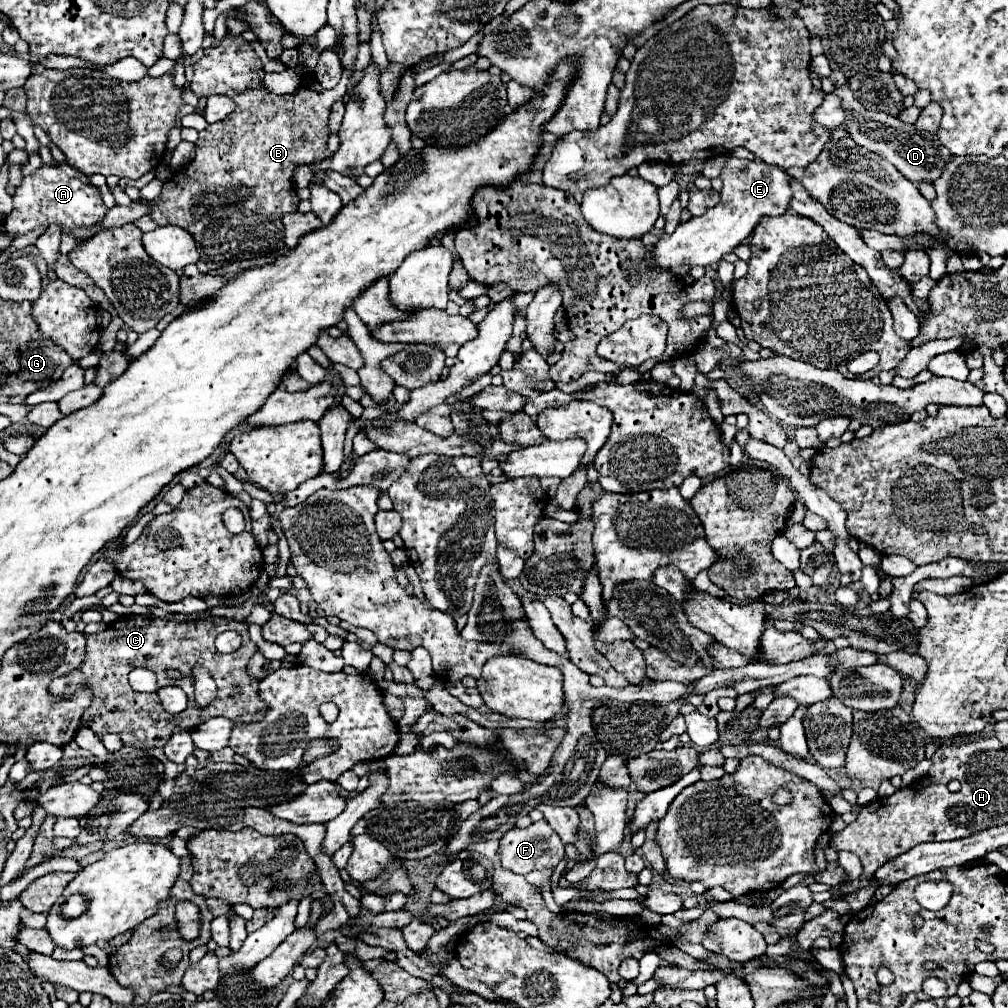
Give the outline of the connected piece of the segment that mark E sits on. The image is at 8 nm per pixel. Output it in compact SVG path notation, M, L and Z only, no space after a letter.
M728 157L720 179L724 181L720 203L706 211L706 215L692 217L686 223L680 223L672 235L664 235L658 245L652 249L652 263L670 269L678 263L688 263L688 267L710 265L722 259L724 253L734 251L746 237L752 235L762 217L782 215L792 199L790 175L786 169L768 165L764 161L746 161L738 157Z

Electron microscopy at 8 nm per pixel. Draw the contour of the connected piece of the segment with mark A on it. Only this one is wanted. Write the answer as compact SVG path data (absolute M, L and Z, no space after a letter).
M68 163L42 165L34 173L26 175L14 193L14 211L4 219L4 229L10 235L22 235L42 223L62 223L62 243L60 251L66 255L76 249L80 243L72 237L72 231L78 227L94 227L106 215L100 191L90 183L90 179Z

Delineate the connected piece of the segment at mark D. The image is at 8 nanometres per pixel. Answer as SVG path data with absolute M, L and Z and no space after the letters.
M842 85L834 91L840 99L842 99L842 105L848 113L846 117L846 129L850 133L850 137L856 141L856 145L880 155L882 159L890 161L908 181L912 183L934 183L942 171L944 171L944 165L948 165L948 161L952 161L952 153L940 143L940 139L934 135L934 133L928 133L928 131L918 131L914 125L908 125L904 121L900 121L898 117L894 115L888 115L888 113L874 113L874 111L866 111L856 99L854 99L854 93L850 91L848 85Z

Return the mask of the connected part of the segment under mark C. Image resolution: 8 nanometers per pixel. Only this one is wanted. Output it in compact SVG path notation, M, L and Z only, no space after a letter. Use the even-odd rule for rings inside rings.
M128 615L120 617L114 623L108 625L106 631L88 635L86 645L86 659L82 661L76 671L62 675L54 679L48 685L48 691L56 697L72 697L76 689L88 687L92 691L92 705L88 711L84 711L82 725L88 725L98 737L106 733L116 733L124 745L130 745L134 749L154 749L164 747L168 737L174 733L174 729L188 729L194 731L198 725L206 723L212 717L226 717L234 723L252 723L260 721L266 715L266 703L258 695L258 681L254 681L246 673L246 665L250 657L258 651L256 643L248 635L248 625L238 623L234 619L214 617L208 621L168 621L154 615ZM228 631L240 631L242 645L238 651L224 655L214 647L214 639ZM196 665L206 667L216 685L218 685L218 697L212 701L212 705L206 705L206 709L198 709L194 701L194 683L190 681L190 673ZM136 667L146 667L156 673L158 687L176 685L188 695L188 707L186 711L178 715L170 715L162 709L158 703L156 693L136 693L128 683L128 673ZM174 669L180 671L180 679L170 679L166 673Z

